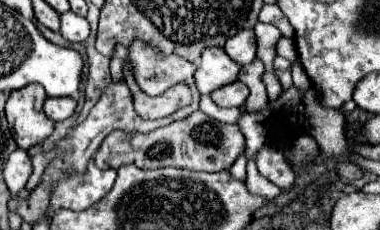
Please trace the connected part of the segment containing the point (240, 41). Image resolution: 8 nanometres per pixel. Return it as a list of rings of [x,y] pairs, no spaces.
[[[241,30],[235,36],[231,36],[225,44],[225,52],[231,60],[235,60],[241,66],[247,66],[255,60],[255,34],[253,30]]]

